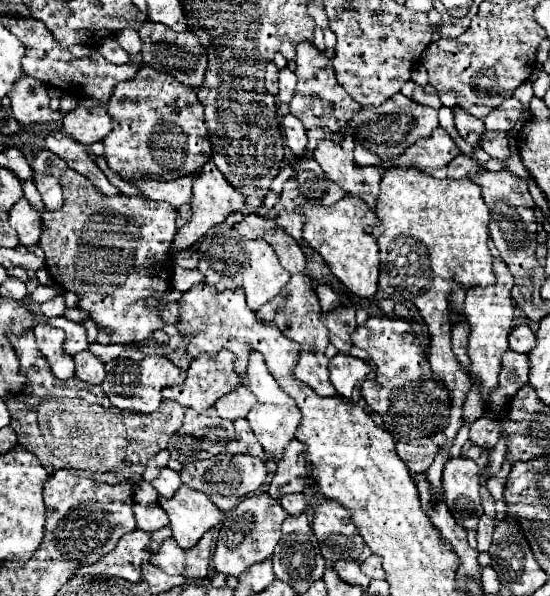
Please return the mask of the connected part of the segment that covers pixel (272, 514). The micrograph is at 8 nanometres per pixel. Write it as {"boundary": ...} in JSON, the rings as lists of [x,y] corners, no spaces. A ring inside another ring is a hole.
{"boundary":[[[269,493],[243,497],[235,509],[225,513],[225,519],[223,519],[223,525],[221,525],[219,537],[217,537],[215,555],[211,561],[213,569],[217,573],[239,577],[253,563],[269,559],[281,537],[281,523],[285,517],[287,517],[287,513],[275,499],[269,497]]]}

